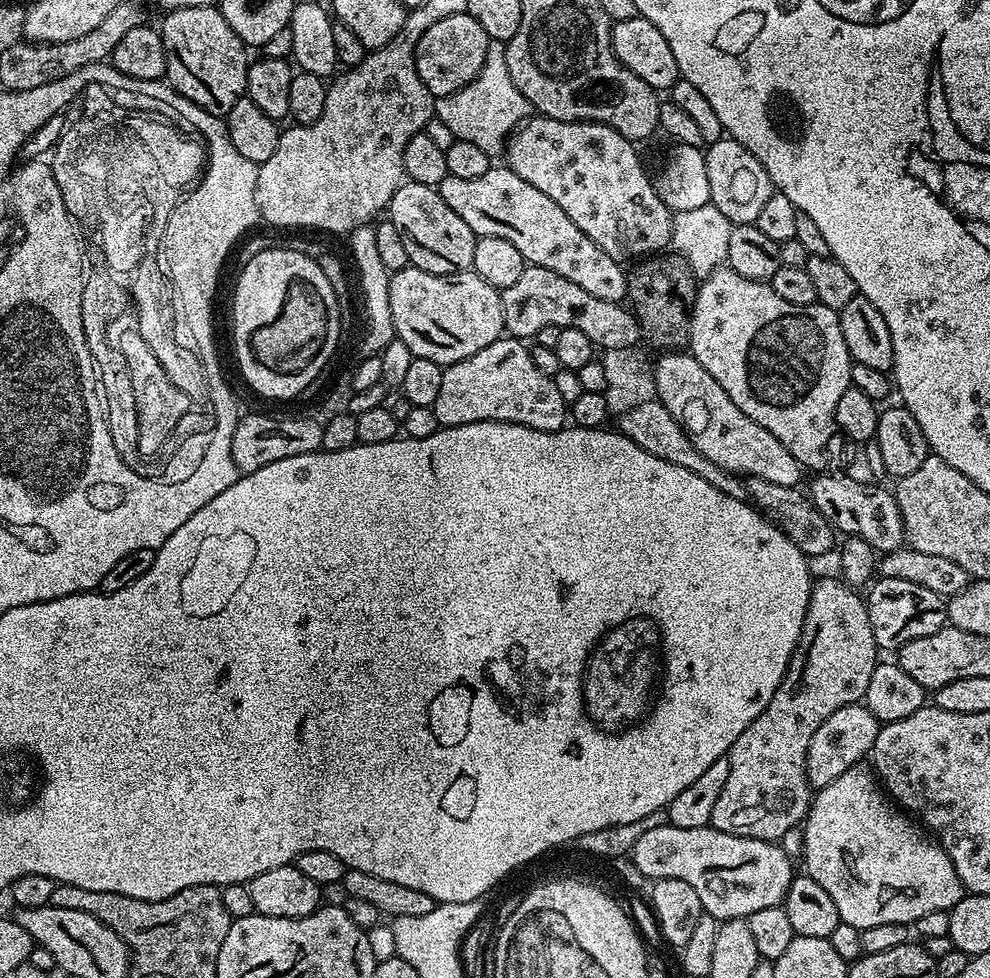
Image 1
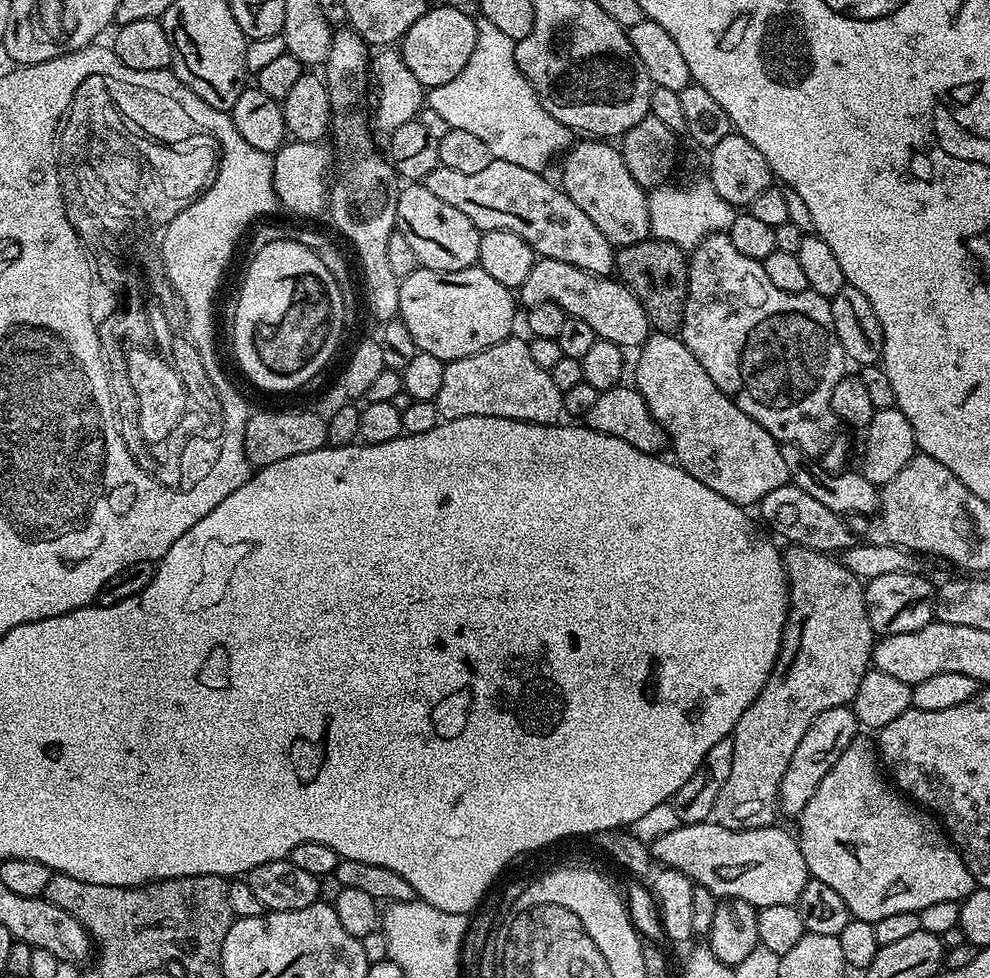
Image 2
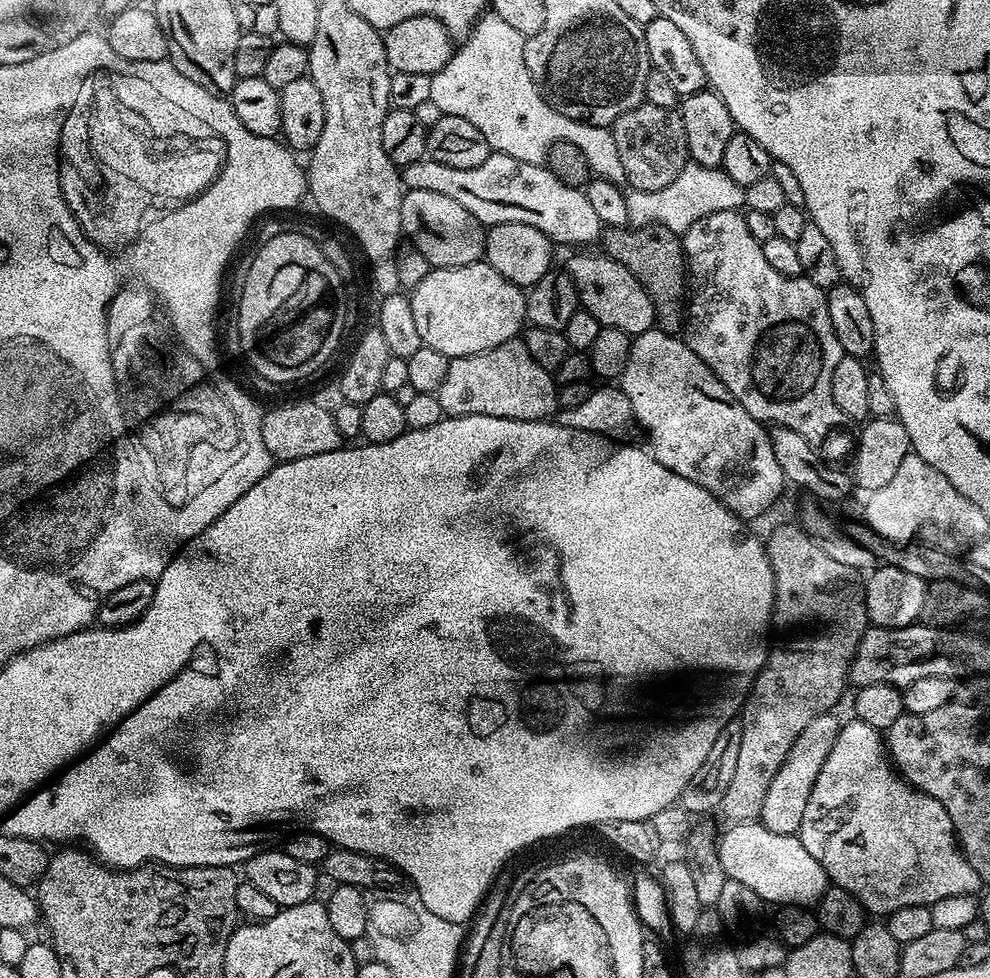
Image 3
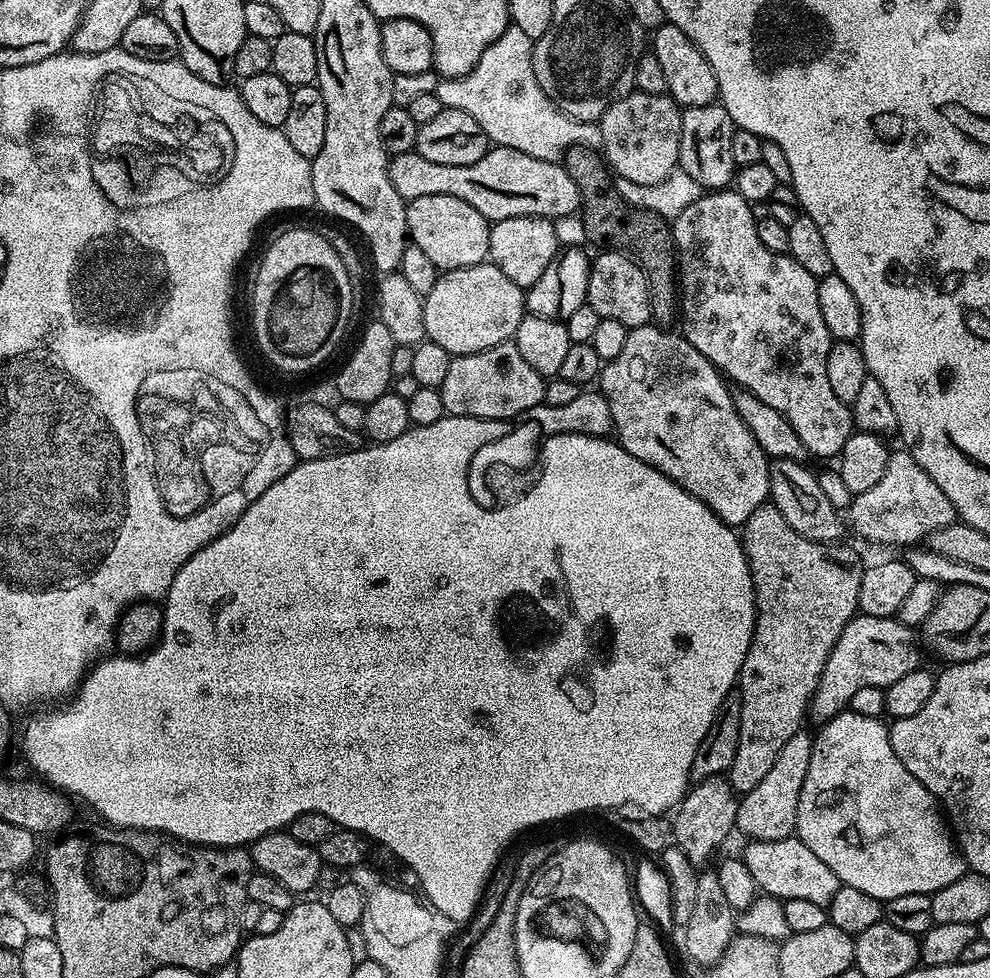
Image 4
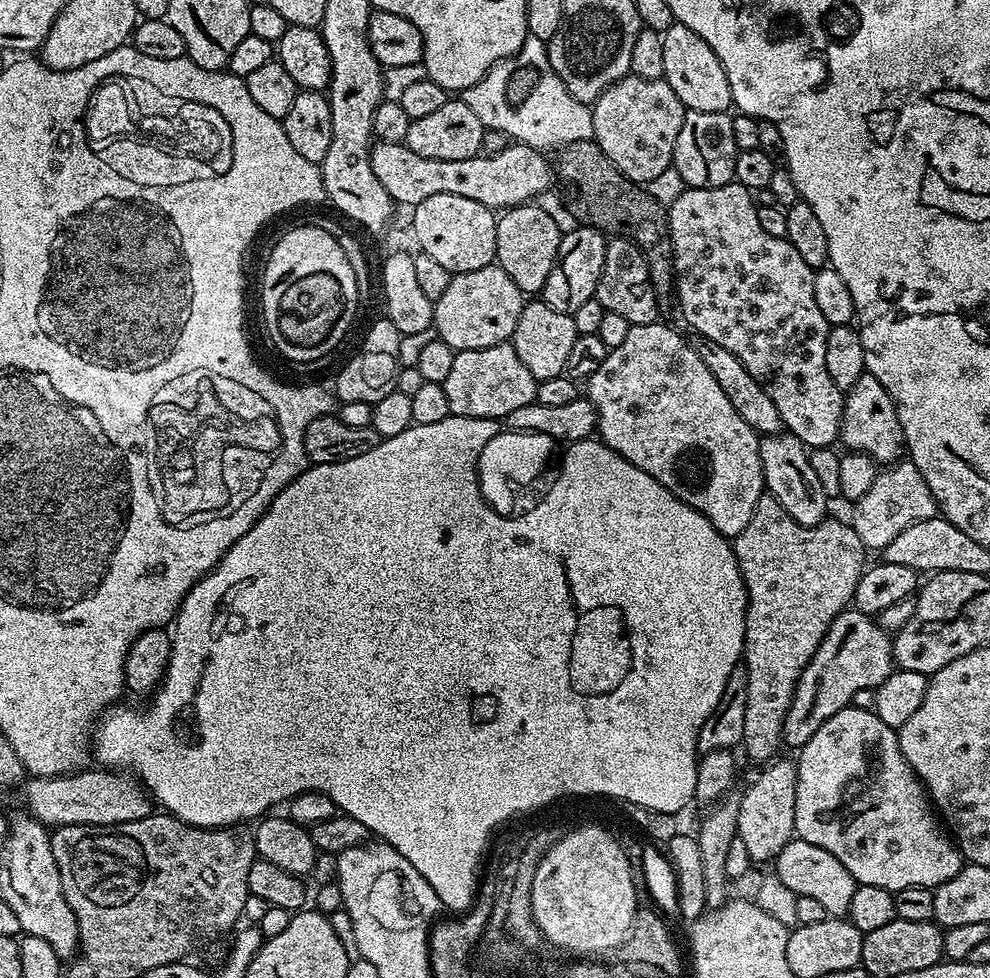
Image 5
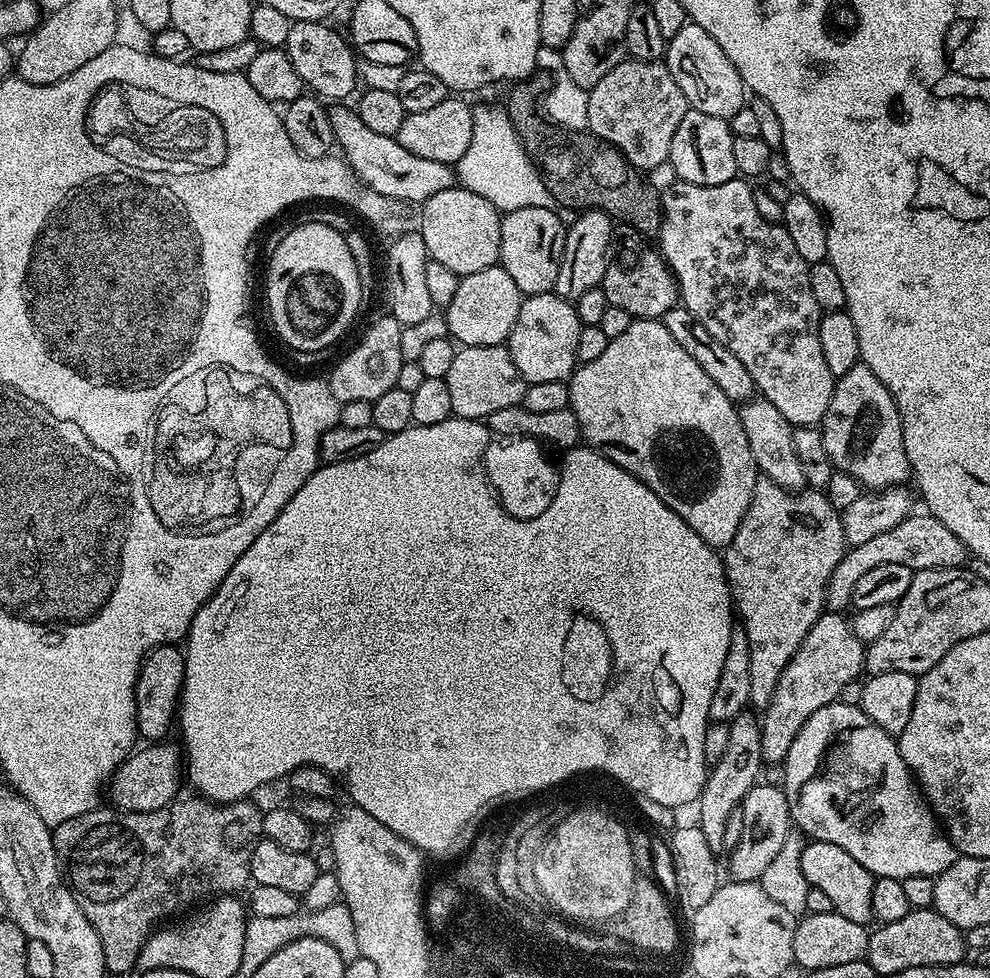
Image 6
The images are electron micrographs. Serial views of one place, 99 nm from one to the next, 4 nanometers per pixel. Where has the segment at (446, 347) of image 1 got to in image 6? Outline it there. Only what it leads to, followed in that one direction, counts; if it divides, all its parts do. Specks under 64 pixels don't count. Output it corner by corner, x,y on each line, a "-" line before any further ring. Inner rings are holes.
499,266
461,276
454,298
442,312
448,324
448,336
465,348
504,344
518,318
521,299
518,286
514,286
510,274

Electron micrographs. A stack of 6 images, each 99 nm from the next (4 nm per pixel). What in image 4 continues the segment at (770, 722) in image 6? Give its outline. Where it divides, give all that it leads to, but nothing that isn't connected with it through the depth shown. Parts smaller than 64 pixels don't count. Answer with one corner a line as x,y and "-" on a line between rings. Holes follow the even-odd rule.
863,614
853,616
842,630
834,650
830,650
830,658
826,658
822,678
812,695
811,719
823,722
834,718
849,707
858,690
867,687
885,689
898,682
898,678
910,674
910,670
921,667
920,648
922,652
917,629
903,624
899,618

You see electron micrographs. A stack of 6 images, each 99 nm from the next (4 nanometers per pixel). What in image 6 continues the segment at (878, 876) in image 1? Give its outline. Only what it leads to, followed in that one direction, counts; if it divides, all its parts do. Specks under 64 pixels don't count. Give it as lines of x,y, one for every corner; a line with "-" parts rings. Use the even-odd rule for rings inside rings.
837,702
822,706
822,710
814,710
814,714
810,714
809,720
806,721
806,726
802,726
802,730
798,730
798,738
794,738
794,742
786,754
782,771
784,771
782,787
788,799
788,809
792,815
793,825
805,837
812,840
821,840
822,842
834,842
834,846
842,846
842,850
846,850
846,854
854,854
854,858
858,858
858,862
862,866
866,866
866,870
871,872
873,877
881,876
882,878
894,878
895,880
905,880
915,876
935,878
941,876
957,860
958,853
955,846
942,831
936,814
932,810
932,805
924,799
924,793
920,791
912,772
902,758
897,737
891,736
886,730
882,730
882,726
870,722
870,718
860,707

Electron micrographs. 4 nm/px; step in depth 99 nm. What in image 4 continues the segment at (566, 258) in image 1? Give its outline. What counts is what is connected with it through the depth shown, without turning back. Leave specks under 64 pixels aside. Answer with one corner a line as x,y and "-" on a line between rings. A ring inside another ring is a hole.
489,147
488,153
478,162
470,162
470,166
441,166
439,162
429,162
422,158
422,154
410,151
406,154
398,154
391,157
388,162
390,182
394,182
394,190
406,202
414,198
426,198
434,194
446,194
454,198
462,198
478,214
482,214
489,222
505,220
506,218
518,218
519,216
571,216
580,207
580,191
574,186
574,178
564,169
563,163
534,158
530,154
522,154
522,150
513,148

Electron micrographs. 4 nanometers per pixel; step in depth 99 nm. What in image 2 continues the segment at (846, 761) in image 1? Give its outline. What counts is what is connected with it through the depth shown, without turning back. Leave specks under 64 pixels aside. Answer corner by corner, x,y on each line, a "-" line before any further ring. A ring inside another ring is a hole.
851,707
822,710
814,722
810,722
810,730
802,734
802,742
798,742
798,750
794,750
794,758
790,758
790,766
786,766
786,774
782,776
780,787
780,812
783,815
799,817
800,811
814,798
814,790
822,782
826,774
830,774
830,766
842,758
846,746
850,746
858,736
858,723

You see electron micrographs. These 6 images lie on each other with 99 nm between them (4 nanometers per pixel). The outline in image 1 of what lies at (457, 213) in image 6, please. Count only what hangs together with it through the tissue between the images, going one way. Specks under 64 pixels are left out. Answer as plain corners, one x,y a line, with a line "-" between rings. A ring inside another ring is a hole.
413,180
401,184
386,209
387,219
394,222
402,243
406,246
408,263
413,268
439,276
453,276
456,272
466,272
474,262
474,246
477,236
470,226
442,202
439,191

